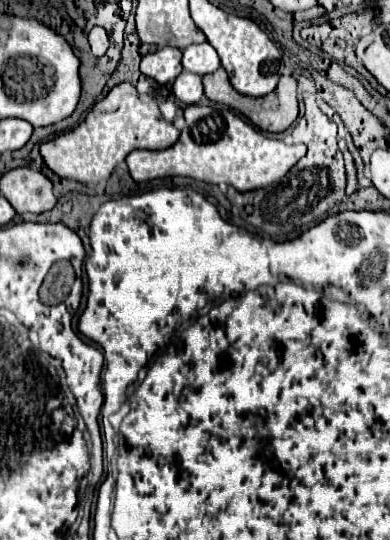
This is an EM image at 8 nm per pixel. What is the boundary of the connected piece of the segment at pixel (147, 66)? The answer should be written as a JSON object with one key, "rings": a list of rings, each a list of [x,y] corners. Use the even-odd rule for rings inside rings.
{"rings":[[[171,46],[151,52],[141,60],[141,72],[145,76],[151,76],[153,80],[157,80],[159,84],[173,82],[181,74],[181,70],[183,70],[181,68],[181,50],[171,48]]]}

